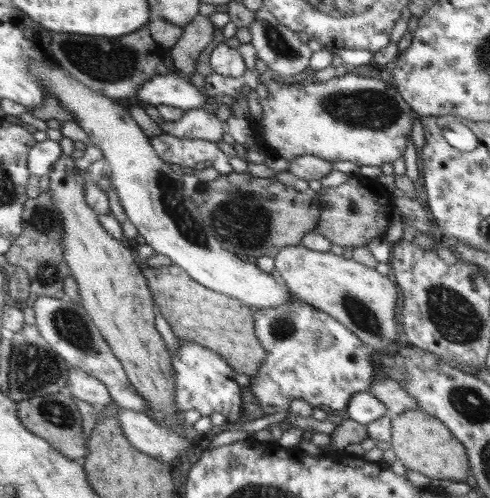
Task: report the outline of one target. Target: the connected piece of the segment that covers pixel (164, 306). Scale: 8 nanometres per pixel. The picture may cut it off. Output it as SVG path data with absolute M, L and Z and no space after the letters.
M178 266L142 270L150 280L153 305L161 312L177 338L220 353L238 374L254 376L258 372L266 358L266 351L254 335L254 308L242 304L238 298L202 286Z

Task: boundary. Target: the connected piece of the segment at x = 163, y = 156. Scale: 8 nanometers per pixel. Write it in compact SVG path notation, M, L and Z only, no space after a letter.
M164 133L161 136L149 137L149 142L157 153L157 158L168 165L177 168L193 168L200 162L211 161L214 164L220 162L222 175L226 175L226 172L232 172L232 168L228 163L230 158L219 149L216 142L180 138Z

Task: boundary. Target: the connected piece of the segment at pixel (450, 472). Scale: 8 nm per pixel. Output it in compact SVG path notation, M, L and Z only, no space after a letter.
M416 408L395 416L391 419L391 443L391 448L397 460L400 460L407 469L421 472L431 479L449 479L455 482L466 482L468 472L471 470L471 464L469 463L464 445L450 432L449 428L446 428L446 424L442 424L436 418L430 417L430 414L426 414Z

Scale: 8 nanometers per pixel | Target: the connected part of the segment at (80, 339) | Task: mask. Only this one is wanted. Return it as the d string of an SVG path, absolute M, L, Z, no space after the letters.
M65 295L61 298L40 296L40 298L36 298L33 309L36 318L35 325L42 338L69 366L84 369L88 374L94 375L94 378L101 379L108 387L113 402L120 405L121 408L142 413L150 410L145 398L134 389L134 385L127 379L127 374L118 357L112 352L81 302L74 302Z

